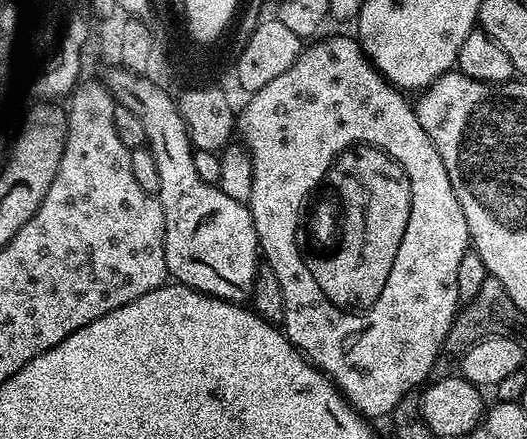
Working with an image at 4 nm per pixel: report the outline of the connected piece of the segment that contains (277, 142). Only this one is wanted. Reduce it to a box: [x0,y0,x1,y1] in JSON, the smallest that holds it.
[240,35,472,421]

